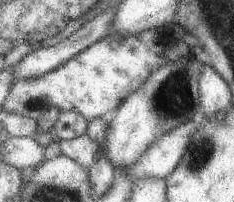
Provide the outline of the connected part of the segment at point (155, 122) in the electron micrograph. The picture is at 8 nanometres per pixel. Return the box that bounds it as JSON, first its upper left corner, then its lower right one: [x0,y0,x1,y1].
[59,54,205,174]

